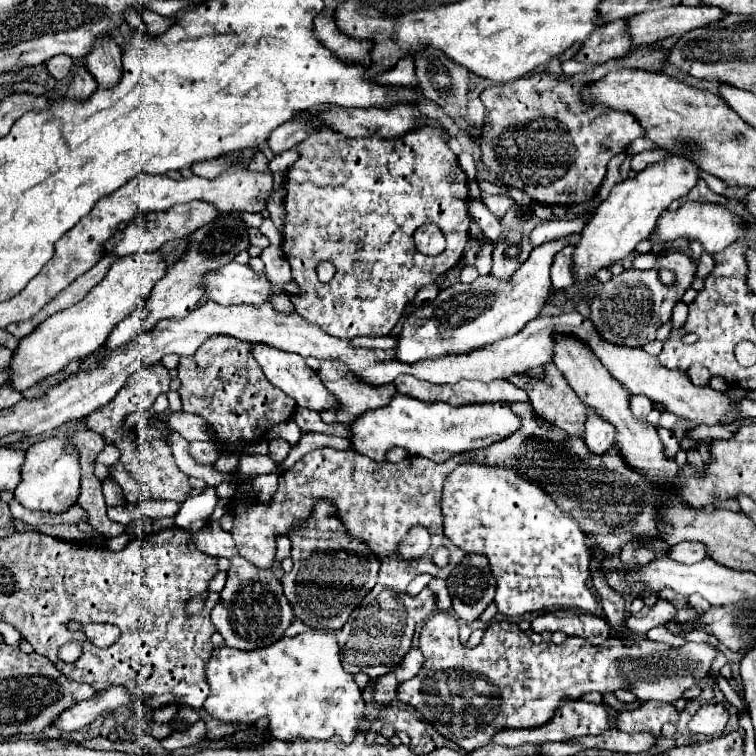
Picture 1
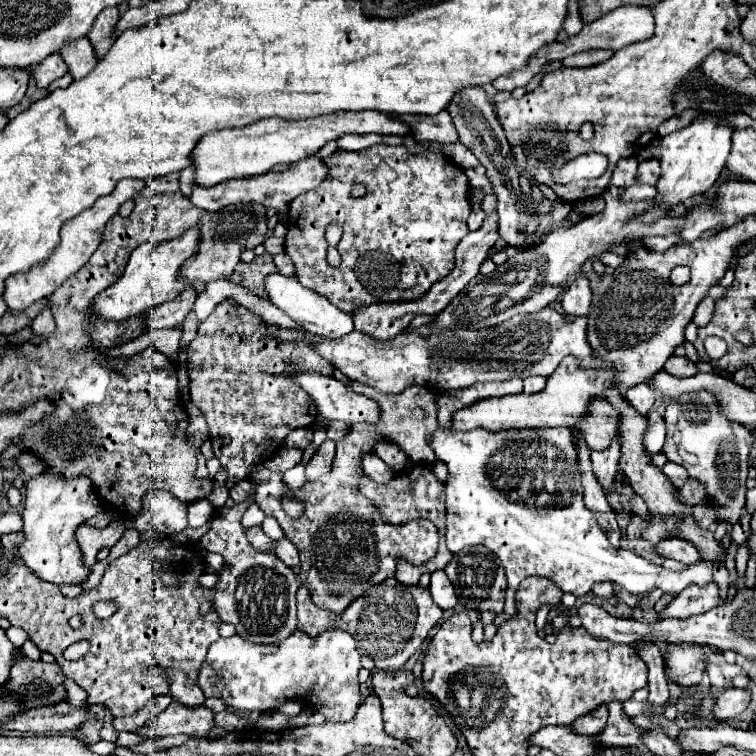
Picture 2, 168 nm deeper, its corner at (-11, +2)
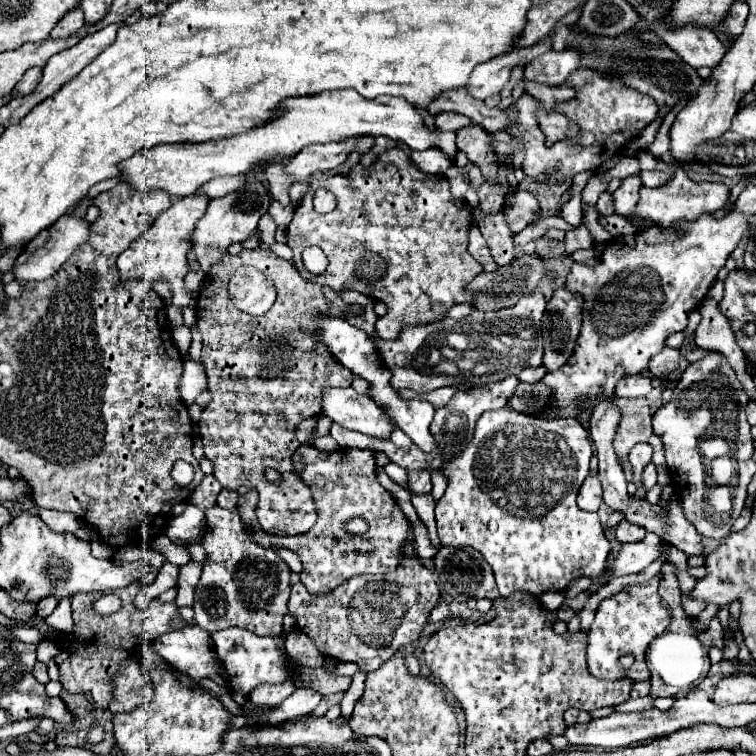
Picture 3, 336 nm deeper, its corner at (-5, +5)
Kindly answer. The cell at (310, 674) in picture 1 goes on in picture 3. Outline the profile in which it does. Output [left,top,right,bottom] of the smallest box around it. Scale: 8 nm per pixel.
[212,628,286,694]

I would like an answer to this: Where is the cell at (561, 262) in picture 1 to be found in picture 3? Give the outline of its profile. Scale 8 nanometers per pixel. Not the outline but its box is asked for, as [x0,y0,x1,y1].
[542,288,582,372]

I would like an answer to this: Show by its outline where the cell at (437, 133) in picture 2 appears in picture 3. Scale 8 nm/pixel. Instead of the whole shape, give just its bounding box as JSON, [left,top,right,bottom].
[434,112,472,132]

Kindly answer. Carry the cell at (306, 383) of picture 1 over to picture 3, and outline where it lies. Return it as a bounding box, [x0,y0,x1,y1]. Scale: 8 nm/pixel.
[322,388,392,440]

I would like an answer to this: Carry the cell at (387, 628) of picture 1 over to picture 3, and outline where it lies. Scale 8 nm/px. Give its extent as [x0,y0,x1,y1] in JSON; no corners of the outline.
[288,554,440,672]

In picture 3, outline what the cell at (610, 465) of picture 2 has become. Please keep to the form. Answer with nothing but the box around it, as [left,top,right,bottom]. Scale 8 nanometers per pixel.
[576,476,602,512]

